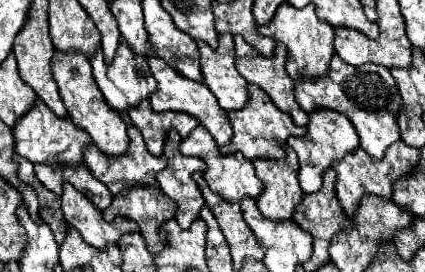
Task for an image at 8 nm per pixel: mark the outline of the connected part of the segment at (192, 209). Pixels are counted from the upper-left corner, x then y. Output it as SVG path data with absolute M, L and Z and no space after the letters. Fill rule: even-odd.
M171 131L167 133L167 141L163 147L163 155L167 157L167 167L157 175L157 183L161 191L173 199L179 207L179 213L175 213L175 221L187 229L195 217L199 217L199 209L203 207L203 197L193 181L195 171L203 171L205 163L199 157L185 157L179 153L181 137L179 133Z

